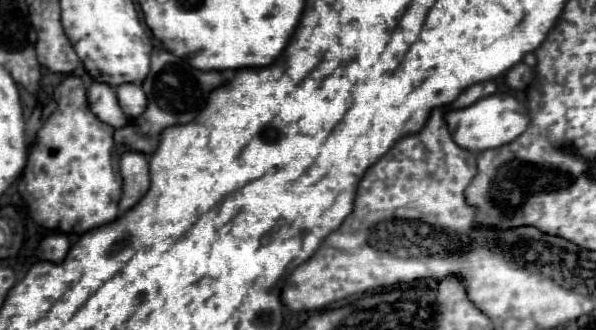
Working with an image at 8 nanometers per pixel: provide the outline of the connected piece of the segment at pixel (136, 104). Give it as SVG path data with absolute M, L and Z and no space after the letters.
M122 84L116 88L118 104L128 118L138 118L146 110L146 94L138 84Z

